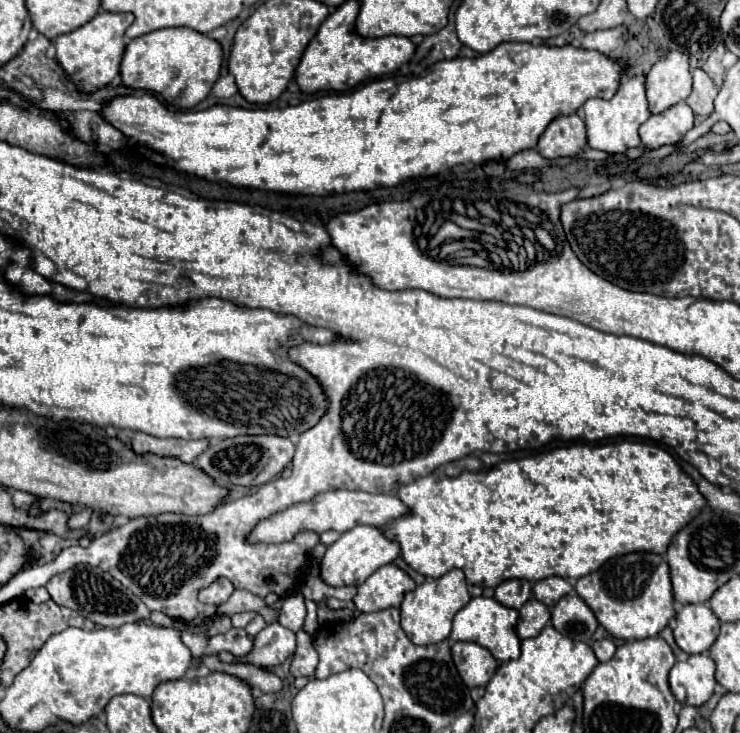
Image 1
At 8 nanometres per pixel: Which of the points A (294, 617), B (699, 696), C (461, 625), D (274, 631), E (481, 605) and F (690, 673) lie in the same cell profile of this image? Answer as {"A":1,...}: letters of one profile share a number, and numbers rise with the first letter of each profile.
{"A":1,"B":2,"C":3,"D":4,"E":3,"F":2}

